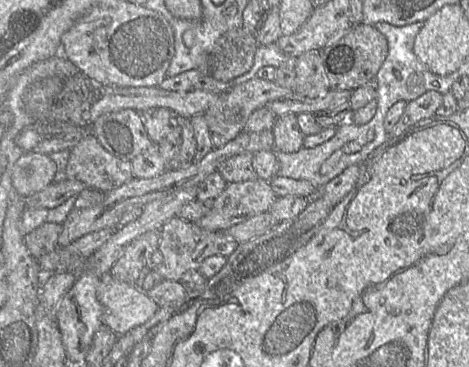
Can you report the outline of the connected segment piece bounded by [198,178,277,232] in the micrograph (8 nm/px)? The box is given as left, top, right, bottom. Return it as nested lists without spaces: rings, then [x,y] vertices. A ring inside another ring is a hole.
[[[256,178],[239,183],[228,183],[214,199],[211,211],[198,221],[208,231],[225,232],[228,228],[256,215],[268,212],[277,200],[270,182]]]

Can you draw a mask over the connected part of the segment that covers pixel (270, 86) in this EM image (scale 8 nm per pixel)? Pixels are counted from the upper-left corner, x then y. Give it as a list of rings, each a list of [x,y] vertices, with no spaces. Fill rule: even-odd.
[[[252,78],[220,94],[217,101],[203,114],[210,132],[213,148],[221,148],[234,140],[244,129],[251,114],[268,102],[291,96],[293,89],[284,88],[274,81]]]

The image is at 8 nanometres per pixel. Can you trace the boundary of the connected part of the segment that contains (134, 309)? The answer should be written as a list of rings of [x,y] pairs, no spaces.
[[[107,274],[101,277],[97,298],[103,308],[103,324],[122,336],[151,319],[159,306],[146,291]]]

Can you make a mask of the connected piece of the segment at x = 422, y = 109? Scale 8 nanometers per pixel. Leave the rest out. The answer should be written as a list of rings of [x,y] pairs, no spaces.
[[[430,90],[420,97],[407,102],[403,114],[394,126],[390,137],[397,137],[417,122],[435,116],[435,112],[443,102],[443,95]]]

